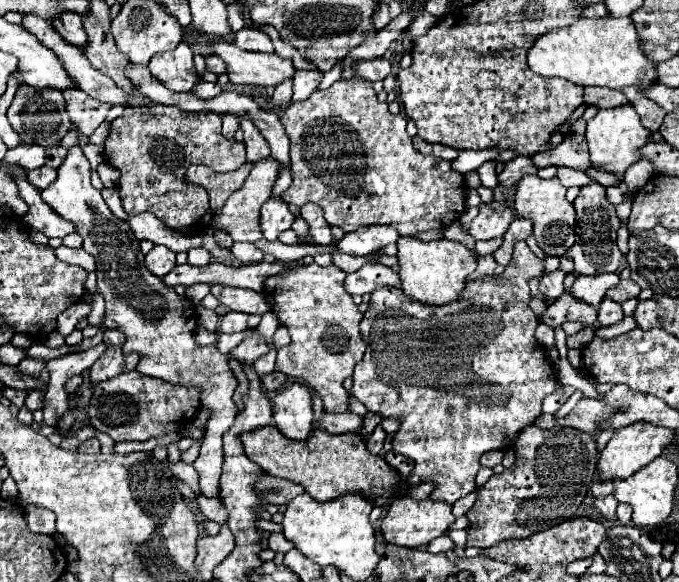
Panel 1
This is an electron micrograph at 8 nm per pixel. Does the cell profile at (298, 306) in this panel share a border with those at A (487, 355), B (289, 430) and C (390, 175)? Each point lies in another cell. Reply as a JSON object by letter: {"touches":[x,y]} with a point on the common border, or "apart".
{"A":{"touches":[363,342]},"B":{"touches":[302,381]},"C":"apart"}

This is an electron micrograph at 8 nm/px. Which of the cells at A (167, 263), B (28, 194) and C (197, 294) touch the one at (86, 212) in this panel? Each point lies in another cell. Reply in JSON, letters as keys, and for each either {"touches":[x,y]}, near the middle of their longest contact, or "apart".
{"A":{"touches":[150,270]},"B":{"touches":[56,212]},"C":{"touches":[190,300]}}

